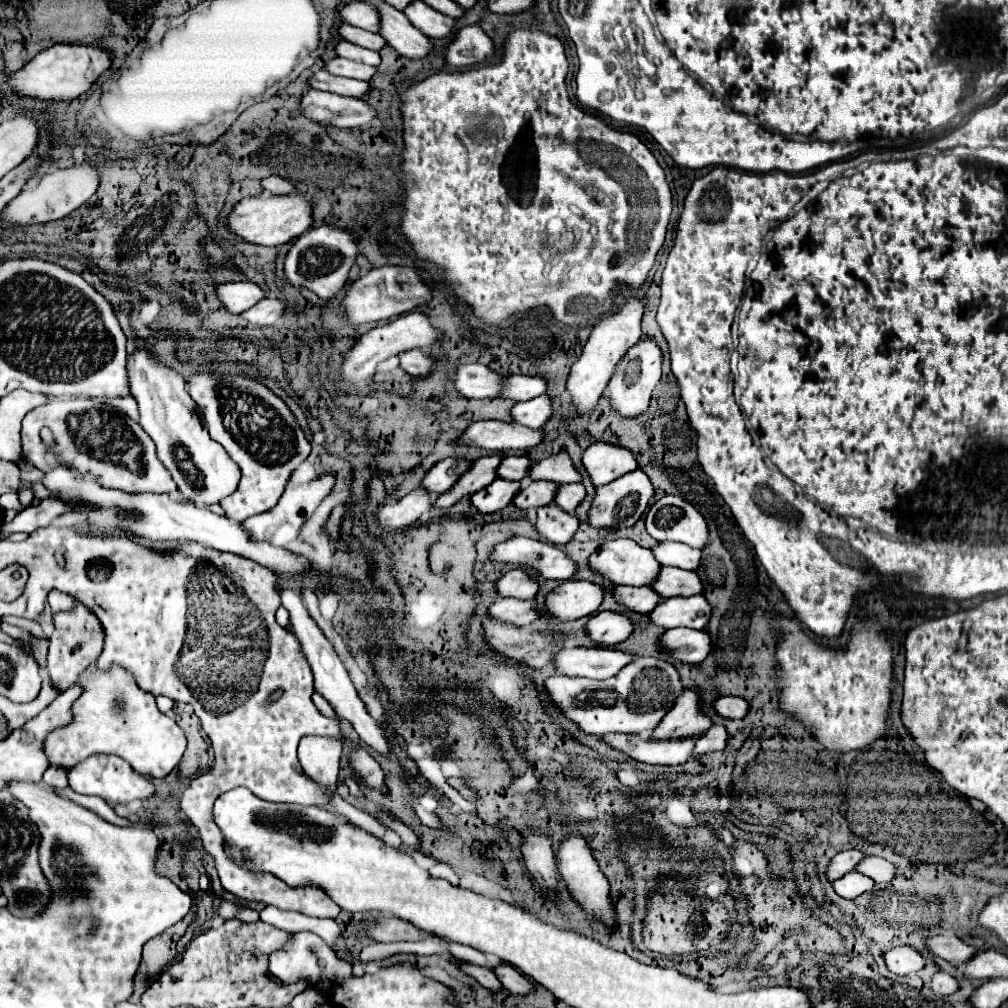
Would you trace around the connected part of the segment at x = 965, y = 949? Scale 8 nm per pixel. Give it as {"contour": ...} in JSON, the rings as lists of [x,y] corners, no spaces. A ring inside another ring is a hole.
{"contour":[[[953,933],[931,937],[927,943],[929,943],[929,947],[935,955],[939,955],[945,961],[951,961],[951,963],[963,963],[963,961],[971,959],[977,953],[977,949],[973,945],[969,945],[967,941],[955,937]]]}

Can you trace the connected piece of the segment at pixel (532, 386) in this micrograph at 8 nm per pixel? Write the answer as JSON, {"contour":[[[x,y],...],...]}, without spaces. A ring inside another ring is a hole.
{"contour":[[[517,373],[507,379],[507,387],[501,393],[501,397],[513,399],[513,401],[527,401],[537,395],[543,395],[547,391],[547,385],[549,385],[549,381],[543,375]]]}

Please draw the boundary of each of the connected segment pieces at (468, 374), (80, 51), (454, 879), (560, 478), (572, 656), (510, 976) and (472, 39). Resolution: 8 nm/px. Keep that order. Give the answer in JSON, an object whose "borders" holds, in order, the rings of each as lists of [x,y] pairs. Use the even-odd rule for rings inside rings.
{"borders":[[[[471,363],[459,367],[455,387],[463,397],[473,397],[473,399],[499,397],[499,385],[503,385],[505,379],[507,375],[503,373],[491,371],[481,363]]],[[[55,43],[49,49],[41,51],[23,69],[13,73],[9,85],[13,85],[21,95],[39,97],[45,101],[71,101],[81,93],[89,91],[91,85],[107,69],[113,67],[113,57],[115,55],[107,47],[95,47],[83,43]]],[[[439,863],[439,865],[431,867],[429,873],[431,873],[432,877],[441,877],[448,880],[454,886],[459,884],[459,878],[455,875],[455,871],[449,865],[445,865],[445,863]]],[[[567,453],[551,455],[539,463],[535,463],[529,471],[529,479],[545,479],[555,483],[581,483],[583,475],[575,467],[573,459]]],[[[593,645],[593,647],[573,647],[561,649],[555,655],[557,671],[573,677],[589,677],[589,679],[607,679],[621,671],[627,663],[635,659],[633,653],[621,653],[613,647]]],[[[499,965],[493,969],[493,973],[497,975],[497,979],[503,983],[505,989],[509,989],[513,995],[529,995],[529,993],[535,993],[535,985],[527,981],[525,975],[521,975],[515,967],[511,965]]],[[[479,25],[459,29],[445,51],[451,67],[471,67],[491,57],[495,57],[495,43]]]]}

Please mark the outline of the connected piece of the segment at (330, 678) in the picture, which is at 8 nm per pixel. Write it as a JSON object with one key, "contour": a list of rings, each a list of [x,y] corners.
{"contour":[[[283,589],[281,591],[281,601],[283,601],[283,607],[289,609],[291,613],[291,629],[293,633],[297,635],[297,639],[301,641],[303,645],[303,653],[311,665],[311,671],[313,671],[313,679],[315,679],[315,691],[321,693],[337,711],[339,717],[347,719],[353,723],[355,731],[359,733],[359,737],[369,743],[377,753],[381,755],[389,755],[389,743],[387,743],[387,737],[385,737],[385,731],[377,727],[377,723],[371,719],[371,715],[365,711],[365,705],[363,701],[359,699],[357,695],[357,689],[353,687],[351,679],[349,679],[349,673],[347,669],[343,667],[339,655],[335,653],[333,645],[327,641],[327,637],[323,635],[323,631],[317,627],[317,623],[309,617],[307,609],[303,607],[303,601],[301,601],[301,595],[297,591],[291,591],[291,589]]]}

